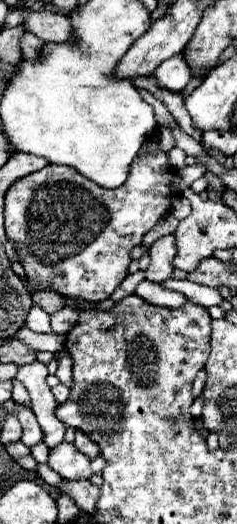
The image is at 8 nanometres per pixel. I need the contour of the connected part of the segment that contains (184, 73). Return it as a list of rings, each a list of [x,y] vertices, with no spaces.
[[[184,53],[166,59],[164,65],[160,65],[154,71],[154,75],[156,75],[158,83],[170,91],[182,91],[186,87],[186,83],[192,79],[192,71],[190,71],[190,65],[188,65]]]

